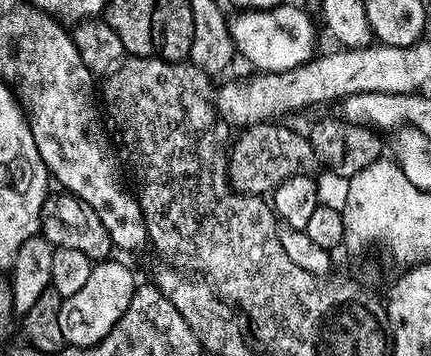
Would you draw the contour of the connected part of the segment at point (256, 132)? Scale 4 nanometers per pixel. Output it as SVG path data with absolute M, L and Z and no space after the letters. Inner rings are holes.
M258 122L256 126L247 126L240 131L241 134L232 139L229 148L229 185L238 194L255 194L258 196L272 195L273 189L283 180L287 180L296 174L314 173L313 169L318 169L319 163L315 152L311 148L308 137L297 130L292 130L289 126L276 126L277 122Z

